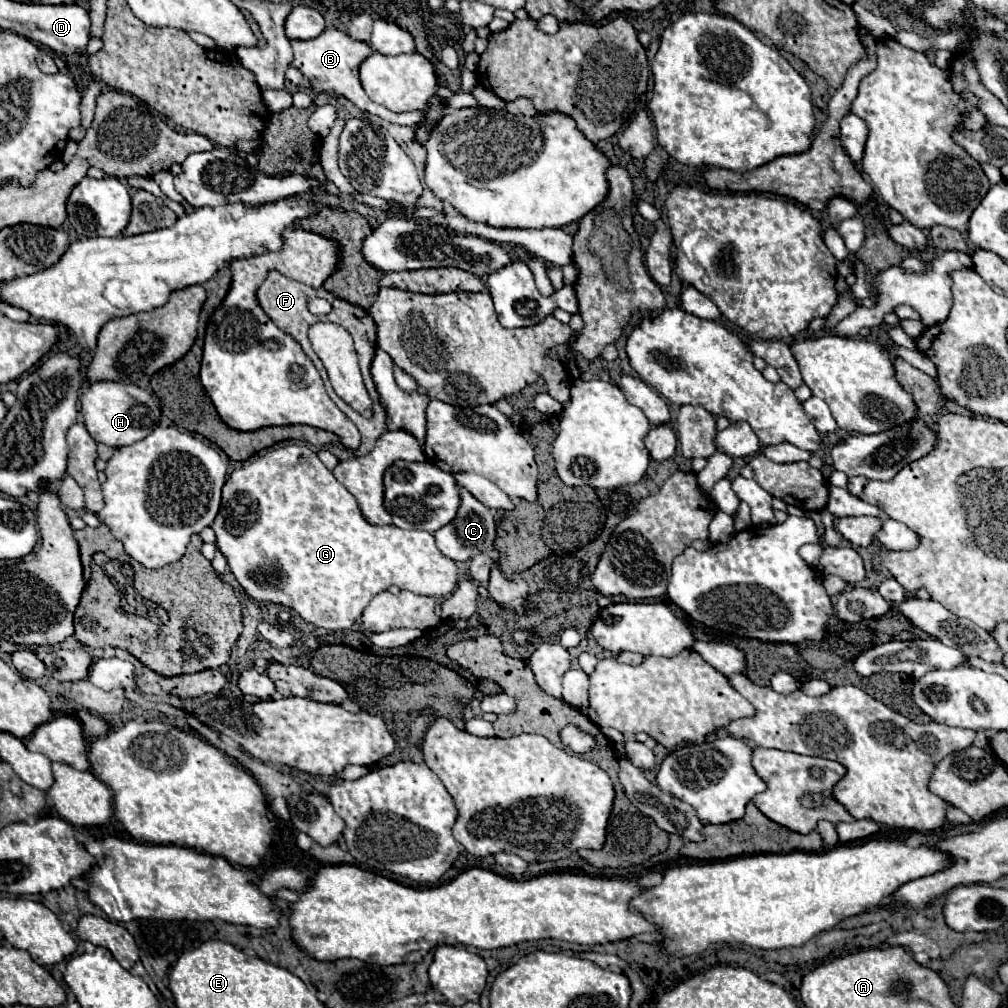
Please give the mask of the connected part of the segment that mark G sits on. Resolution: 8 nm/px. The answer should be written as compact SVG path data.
M296 442L276 444L276 448L270 448L264 456L258 456L250 462L244 462L242 468L238 468L230 474L230 478L226 480L226 484L222 488L222 506L220 506L220 512L218 512L212 528L216 532L216 548L226 556L226 562L230 566L232 574L236 576L238 584L244 588L244 592L252 600L270 602L270 604L278 604L282 608L290 608L292 612L300 614L302 620L306 620L308 624L314 624L314 626L326 628L326 630L334 630L334 632L350 630L352 624L360 618L366 604L376 594L386 592L390 586L398 586L400 590L408 590L408 592L414 592L414 594L420 594L420 596L432 596L432 598L444 598L444 596L452 594L452 590L458 586L458 566L450 558L442 556L442 552L436 548L434 536L430 532L402 530L402 528L396 528L396 526L374 526L374 524L366 522L360 508L358 508L356 498L320 462L316 452L312 452L304 444L296 444Z

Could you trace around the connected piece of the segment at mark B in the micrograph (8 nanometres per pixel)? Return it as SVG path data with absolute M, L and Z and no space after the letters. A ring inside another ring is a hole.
M326 28L318 38L312 38L312 40L292 40L292 48L294 48L294 66L312 82L312 90L314 92L320 92L320 90L334 90L336 94L348 98L352 104L356 104L362 112L370 112L374 116L380 116L392 124L404 124L404 126L418 126L420 122L424 122L424 112L418 110L418 112L402 112L402 114L396 114L396 112L390 112L378 104L374 104L362 84L360 84L360 78L358 78L358 68L360 64L374 52L370 48L370 44L366 42L360 42L360 40L352 40L346 32L342 30L336 30L336 28Z

